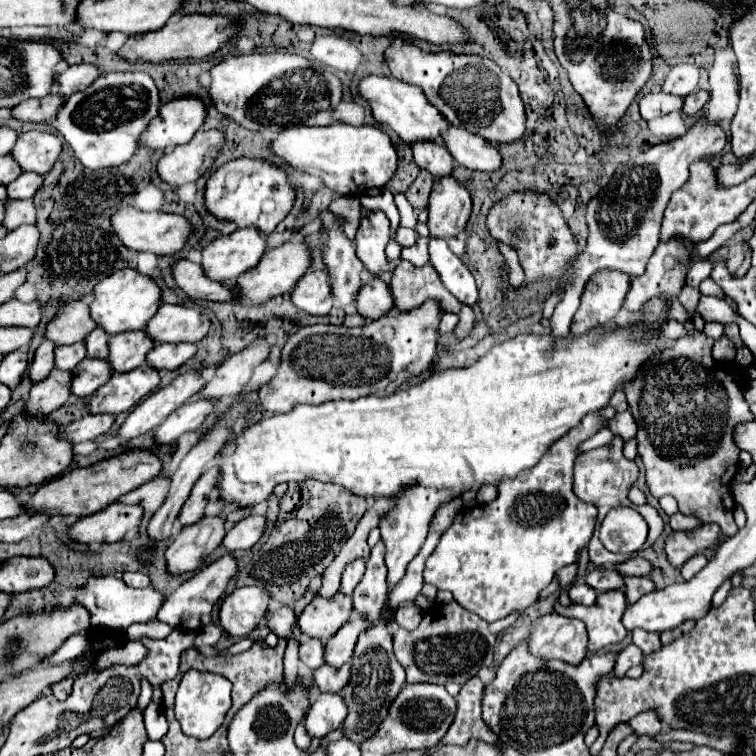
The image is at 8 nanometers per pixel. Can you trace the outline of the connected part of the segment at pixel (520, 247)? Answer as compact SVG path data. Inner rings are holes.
M510 192L504 194L488 212L486 228L492 238L514 246L524 268L524 286L538 280L560 280L566 272L568 262L578 254L578 242L564 220L558 202L548 192Z

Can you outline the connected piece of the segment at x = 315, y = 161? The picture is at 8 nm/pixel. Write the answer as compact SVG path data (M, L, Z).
M332 124L326 128L292 126L280 130L270 144L272 154L282 160L286 168L294 168L318 176L326 188L336 194L360 196L368 188L382 188L398 168L396 150L386 132L374 126Z

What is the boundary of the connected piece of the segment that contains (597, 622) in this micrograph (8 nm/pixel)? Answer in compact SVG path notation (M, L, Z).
M608 590L598 594L592 606L554 604L554 610L562 616L572 616L584 620L588 628L588 650L598 652L610 644L618 644L628 634L622 624L622 614L626 610L626 596L622 590Z

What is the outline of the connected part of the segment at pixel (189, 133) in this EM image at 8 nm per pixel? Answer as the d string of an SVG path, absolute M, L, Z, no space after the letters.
M182 96L160 106L156 120L140 136L140 146L156 150L174 148L192 140L206 118L206 108L196 96Z

